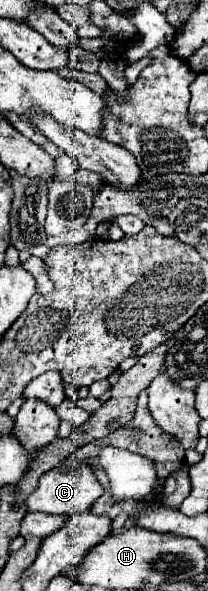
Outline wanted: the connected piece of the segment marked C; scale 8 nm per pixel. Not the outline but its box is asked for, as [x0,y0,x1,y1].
[27,464,103,516]

